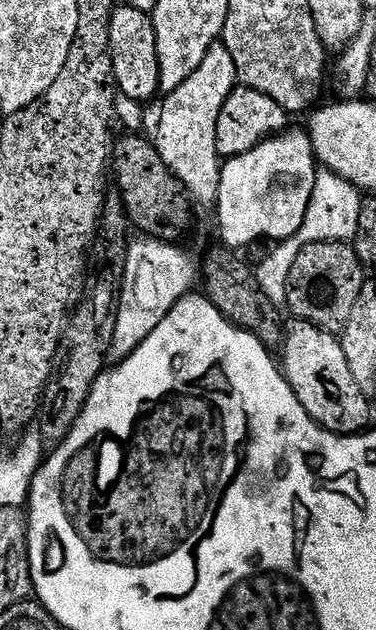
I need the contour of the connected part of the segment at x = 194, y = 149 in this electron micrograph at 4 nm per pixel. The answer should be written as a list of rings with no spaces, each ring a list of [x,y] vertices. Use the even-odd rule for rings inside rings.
[[[216,42],[205,54],[201,66],[177,86],[177,90],[166,93],[163,109],[159,112],[159,129],[153,135],[153,143],[160,154],[165,166],[187,188],[187,192],[196,205],[214,205],[219,199],[219,169],[221,157],[217,150],[217,118],[221,118],[221,106],[225,106],[225,98],[239,84],[237,66],[234,65],[233,57],[222,42]]]

